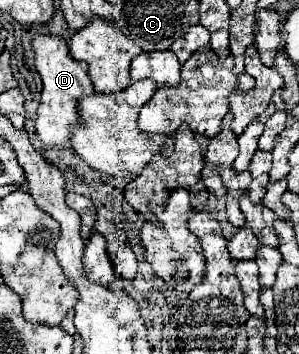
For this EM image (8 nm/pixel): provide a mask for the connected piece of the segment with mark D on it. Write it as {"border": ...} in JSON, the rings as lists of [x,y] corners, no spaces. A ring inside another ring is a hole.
{"border":[[[34,35],[32,39],[32,49],[34,49],[34,59],[36,59],[36,71],[42,77],[44,89],[42,89],[42,99],[40,107],[36,111],[36,133],[38,139],[44,143],[42,149],[70,149],[70,131],[68,127],[78,123],[78,113],[76,105],[82,95],[92,95],[94,87],[88,77],[88,63],[86,61],[76,61],[70,55],[68,41],[60,35]]]}

